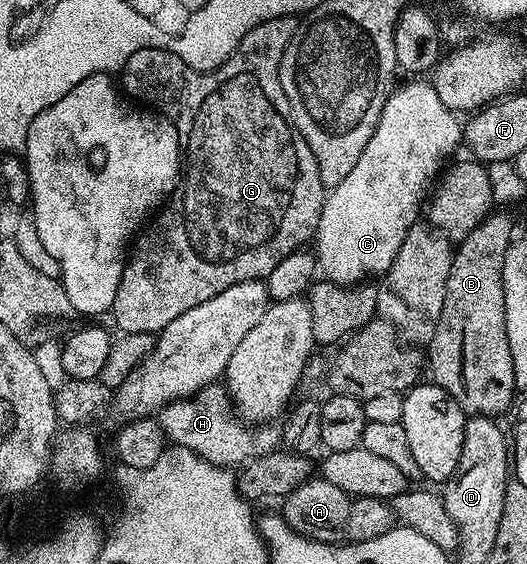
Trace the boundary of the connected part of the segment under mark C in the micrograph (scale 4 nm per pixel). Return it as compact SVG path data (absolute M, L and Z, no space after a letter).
M427 80L407 81L411 82L404 86L396 85L392 89L381 112L381 120L373 132L373 140L365 144L365 152L361 152L361 160L357 160L353 172L349 172L341 184L330 187L323 199L323 211L319 228L315 231L313 250L322 273L324 270L327 273L324 275L330 281L341 286L354 286L364 280L374 279L374 274L382 276L387 273L405 236L420 221L419 209L422 206L424 209L429 191L444 169L443 161L464 141L463 126L455 119L458 118L456 111L450 110L441 96L437 96L434 85Z

